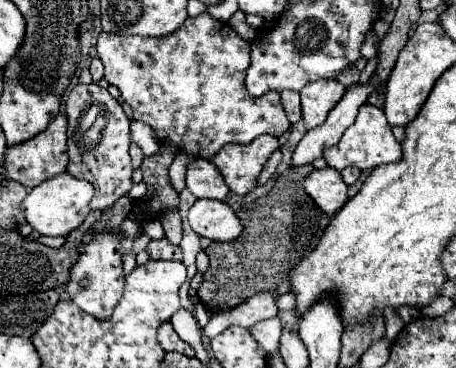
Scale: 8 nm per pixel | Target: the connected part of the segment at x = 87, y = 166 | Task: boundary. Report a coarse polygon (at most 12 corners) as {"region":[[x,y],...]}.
{"region":[[75,85],[67,171],[105,215],[133,187],[129,117],[107,89]]}

